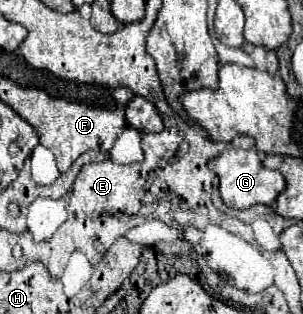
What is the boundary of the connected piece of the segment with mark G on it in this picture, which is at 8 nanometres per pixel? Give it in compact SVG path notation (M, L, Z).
M236 136L232 142L226 144L226 148L220 152L220 156L216 156L214 160L208 162L208 166L212 168L212 172L216 172L220 184L220 196L224 200L226 206L230 208L250 208L254 204L272 204L276 200L276 196L284 190L286 180L282 178L282 174L278 170L270 170L264 168L258 150L254 146L254 138L250 136Z

